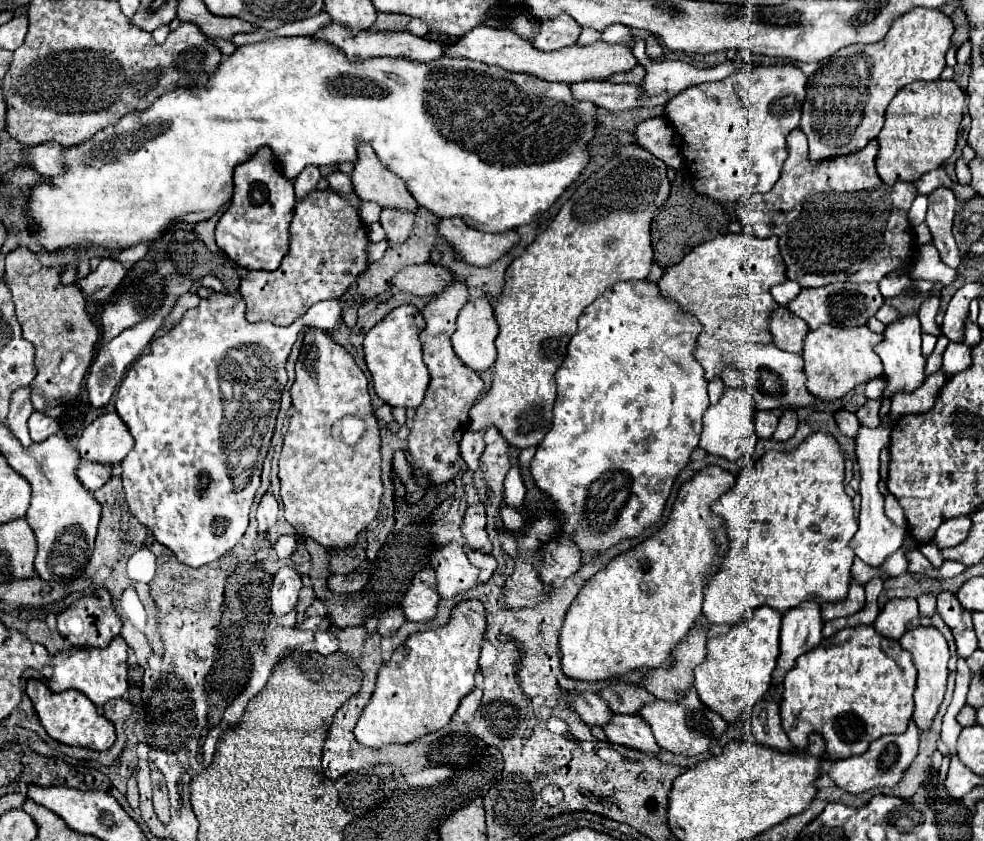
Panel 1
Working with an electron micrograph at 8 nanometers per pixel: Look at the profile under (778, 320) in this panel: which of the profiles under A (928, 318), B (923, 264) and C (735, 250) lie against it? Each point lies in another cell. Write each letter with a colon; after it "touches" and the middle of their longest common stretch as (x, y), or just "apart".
A: apart
B: apart
C: touches (769, 324)

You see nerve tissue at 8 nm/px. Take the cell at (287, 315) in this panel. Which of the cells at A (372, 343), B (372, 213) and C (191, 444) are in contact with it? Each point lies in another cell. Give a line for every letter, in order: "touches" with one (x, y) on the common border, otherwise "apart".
A: apart
B: touches (359, 214)
C: touches (274, 323)

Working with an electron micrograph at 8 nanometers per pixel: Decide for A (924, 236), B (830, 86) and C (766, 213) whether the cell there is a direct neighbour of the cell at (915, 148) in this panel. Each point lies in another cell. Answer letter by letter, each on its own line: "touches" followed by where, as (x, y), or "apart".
A: apart
B: touches (897, 93)
C: touches (879, 175)

